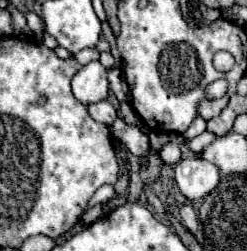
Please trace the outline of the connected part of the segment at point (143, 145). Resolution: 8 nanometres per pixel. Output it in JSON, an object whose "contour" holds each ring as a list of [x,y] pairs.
{"contour":[[[117,118],[111,126],[109,132],[113,138],[119,138],[121,144],[133,154],[133,156],[145,156],[149,152],[149,134],[141,126],[129,126],[121,118]]]}

